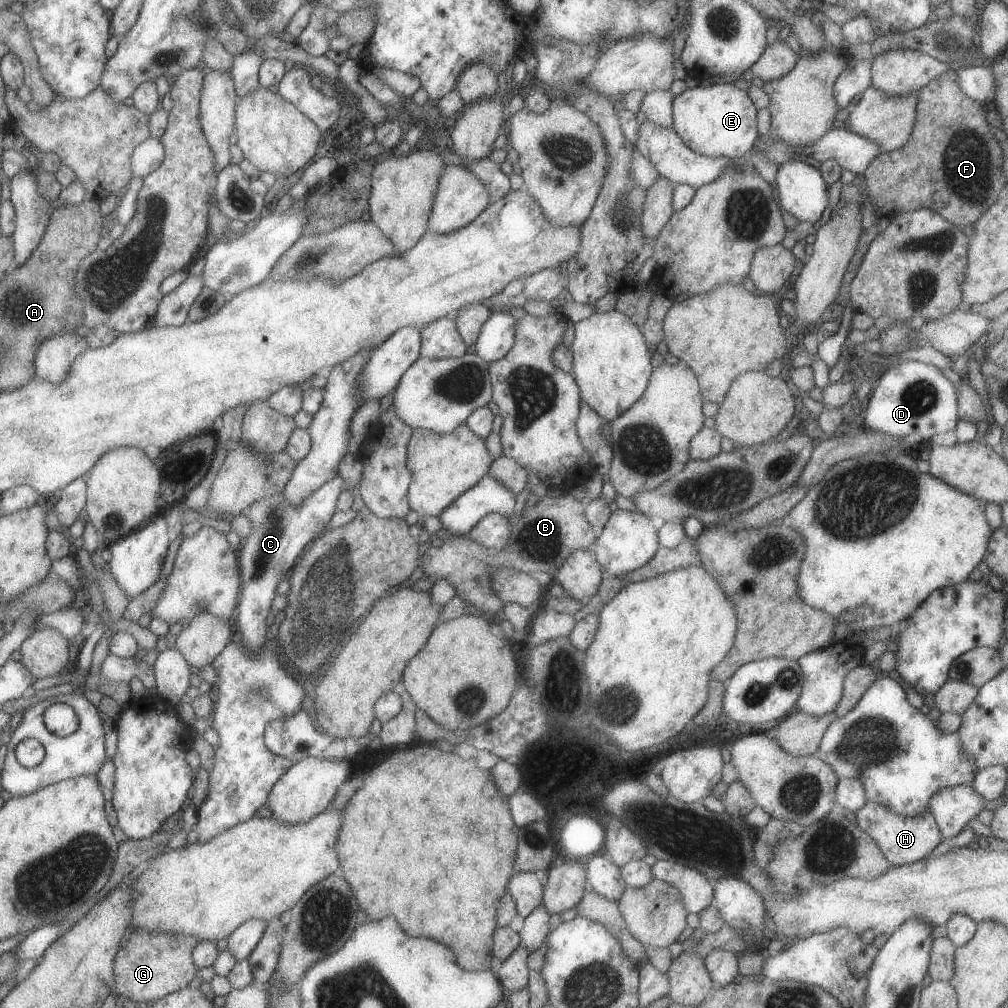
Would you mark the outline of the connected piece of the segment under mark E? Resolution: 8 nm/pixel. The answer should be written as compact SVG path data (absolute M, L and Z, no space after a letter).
M712 83L708 86L698 84L673 97L672 129L694 153L733 160L747 155L759 137L756 111L747 93L732 83Z

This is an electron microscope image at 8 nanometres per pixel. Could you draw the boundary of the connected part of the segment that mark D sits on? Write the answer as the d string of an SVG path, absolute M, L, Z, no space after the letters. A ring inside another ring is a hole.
M897 361L875 381L867 402L863 427L880 430L894 439L905 439L909 444L930 440L934 434L954 430L958 421L956 384L951 383L937 367L921 361Z

